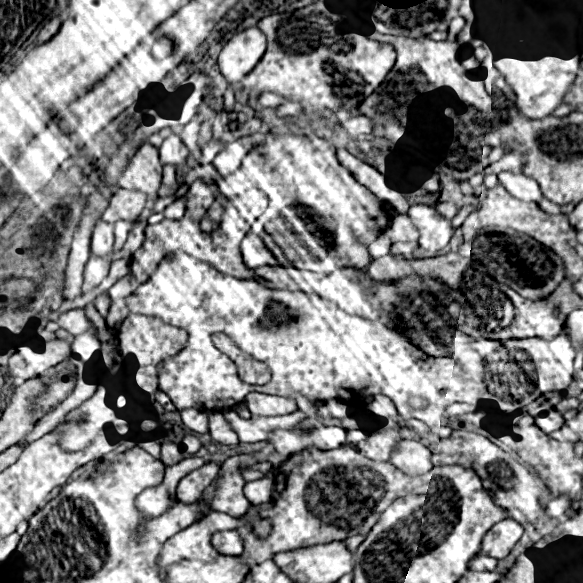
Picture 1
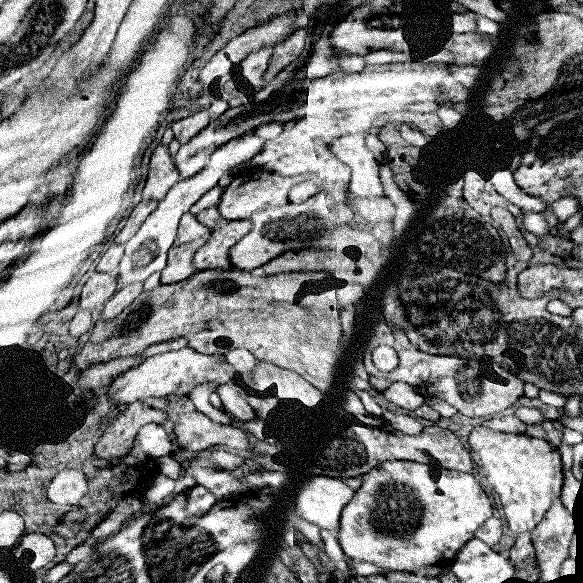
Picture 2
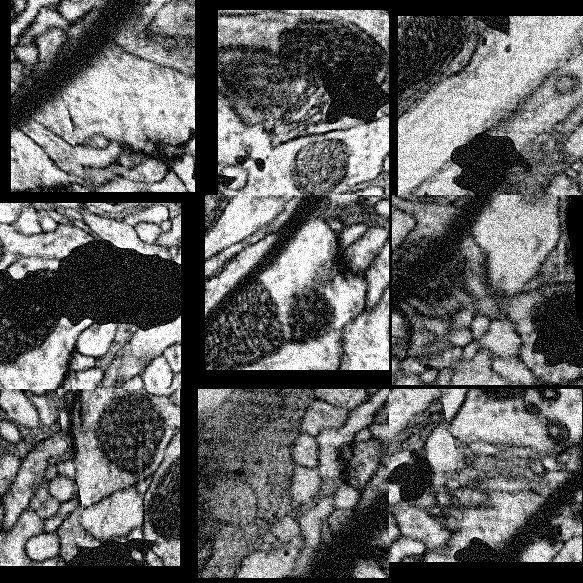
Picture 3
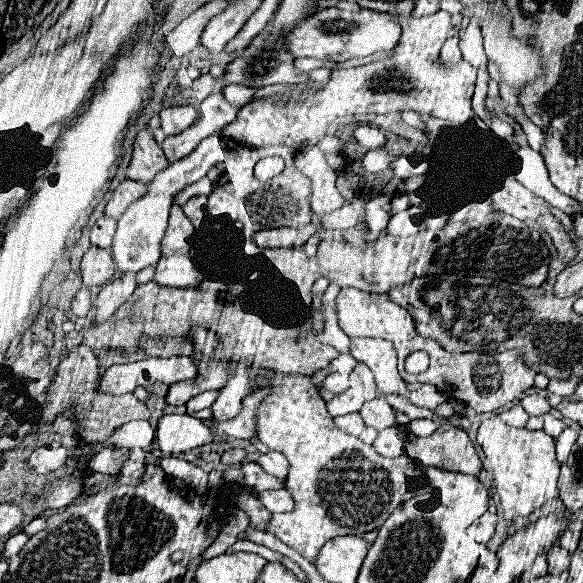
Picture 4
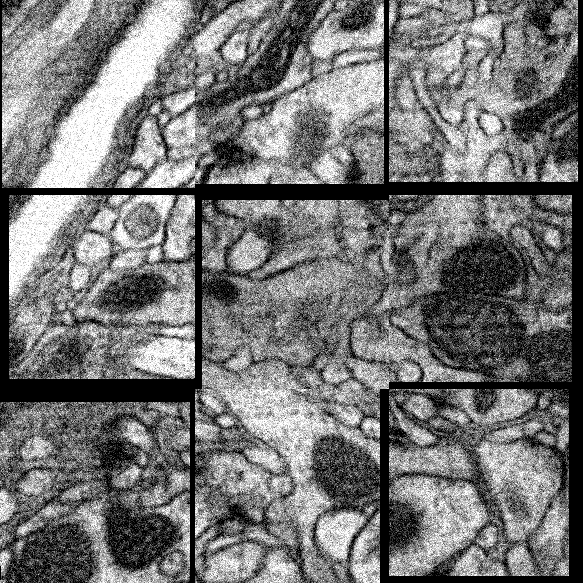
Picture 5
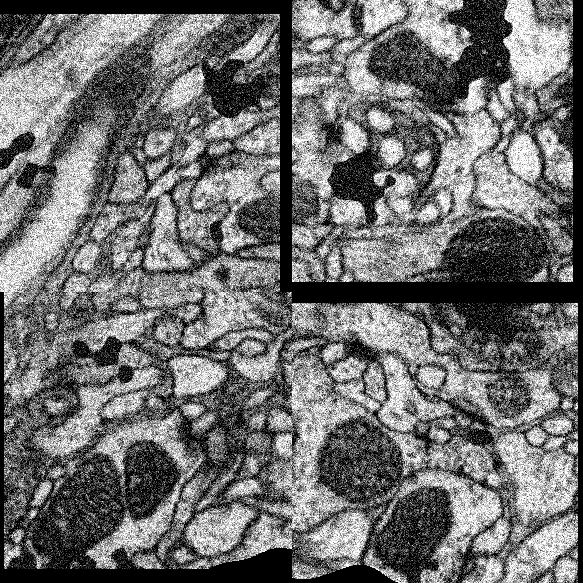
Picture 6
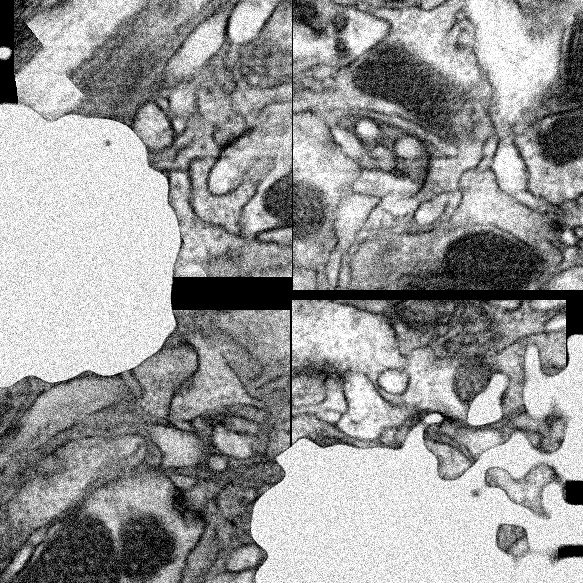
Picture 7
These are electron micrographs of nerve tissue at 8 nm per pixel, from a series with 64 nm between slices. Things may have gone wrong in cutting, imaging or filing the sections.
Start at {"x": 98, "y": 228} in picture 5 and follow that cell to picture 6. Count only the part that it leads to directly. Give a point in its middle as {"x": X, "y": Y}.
{"x": 87, "y": 257}

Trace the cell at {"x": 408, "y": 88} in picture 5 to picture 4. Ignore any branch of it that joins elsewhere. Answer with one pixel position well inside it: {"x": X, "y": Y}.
{"x": 413, "y": 118}

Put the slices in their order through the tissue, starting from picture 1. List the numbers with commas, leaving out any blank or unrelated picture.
1, 3, 7, 6, 4, 2, 5

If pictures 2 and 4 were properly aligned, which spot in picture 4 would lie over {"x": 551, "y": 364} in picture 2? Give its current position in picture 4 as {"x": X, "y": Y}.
{"x": 562, "y": 358}

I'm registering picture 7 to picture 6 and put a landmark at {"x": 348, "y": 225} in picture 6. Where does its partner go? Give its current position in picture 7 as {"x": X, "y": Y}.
{"x": 348, "y": 229}

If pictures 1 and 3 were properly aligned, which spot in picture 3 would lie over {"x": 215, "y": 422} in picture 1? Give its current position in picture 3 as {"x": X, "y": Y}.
{"x": 11, "y": 398}

